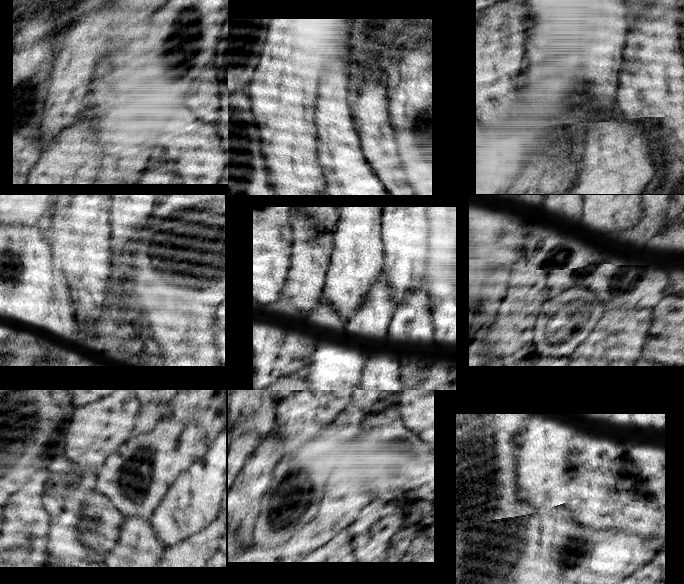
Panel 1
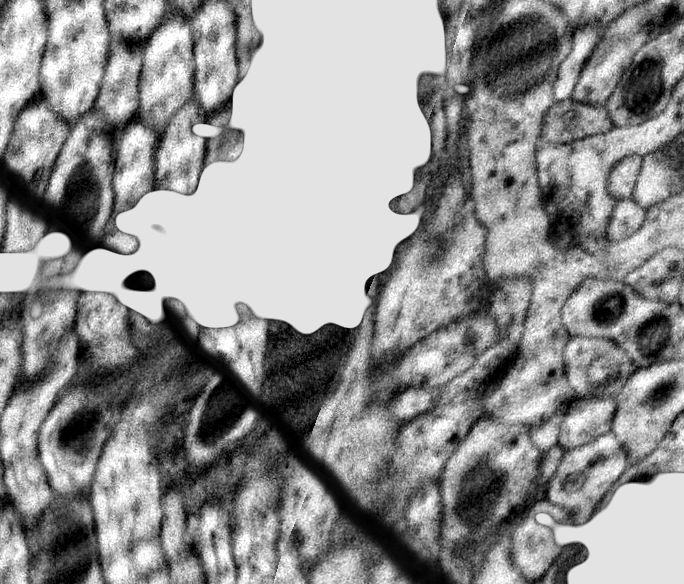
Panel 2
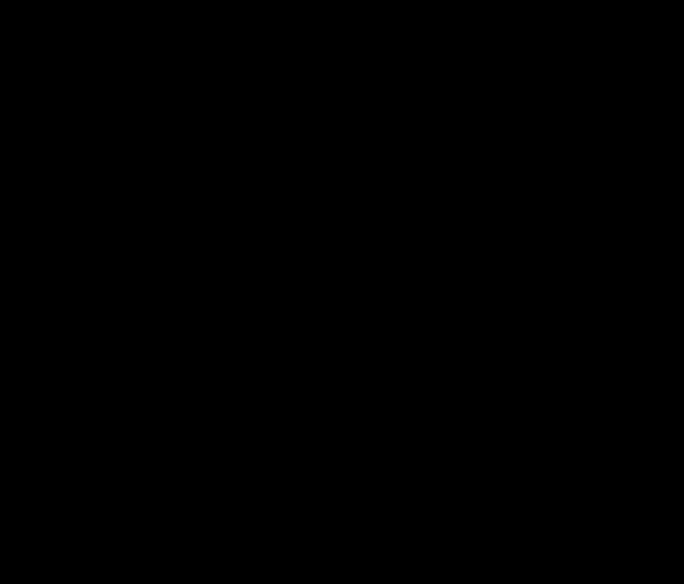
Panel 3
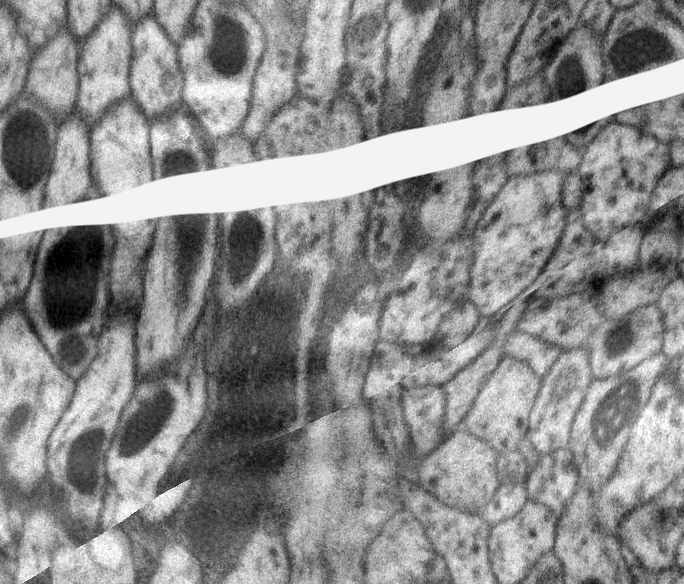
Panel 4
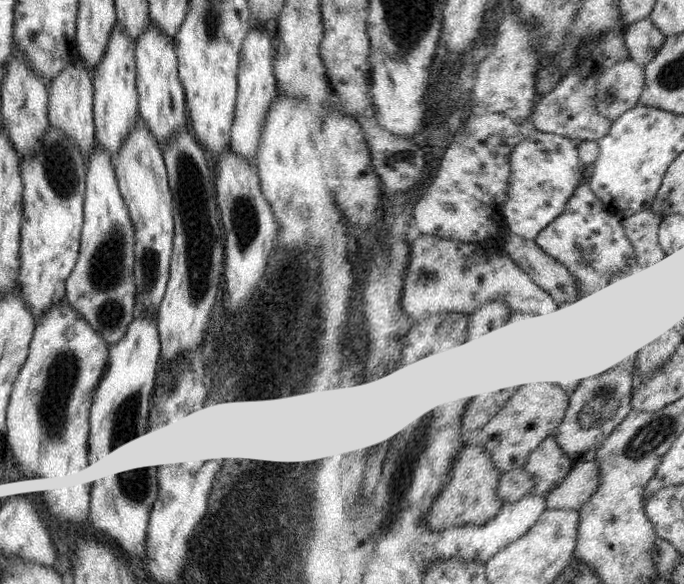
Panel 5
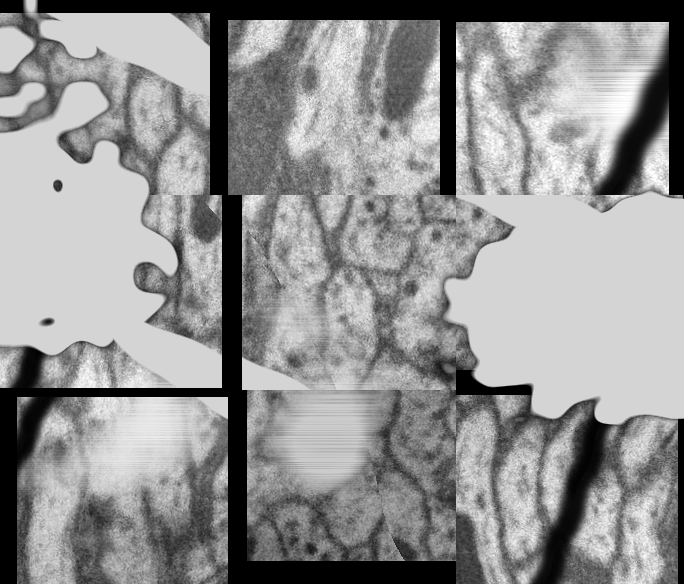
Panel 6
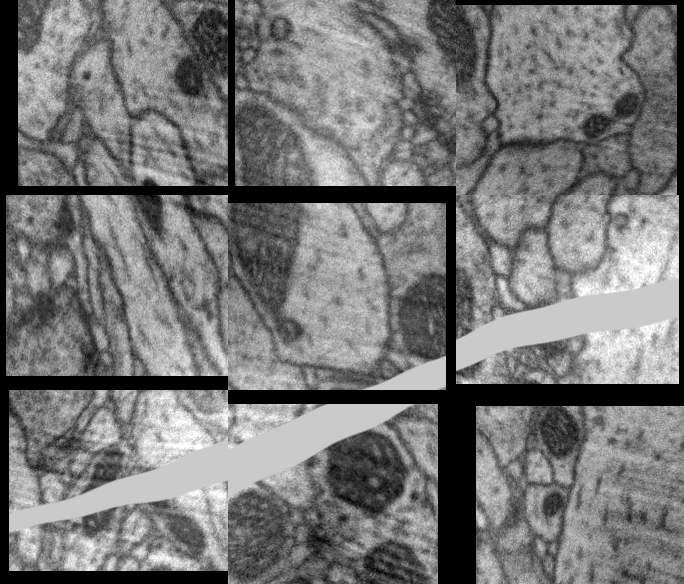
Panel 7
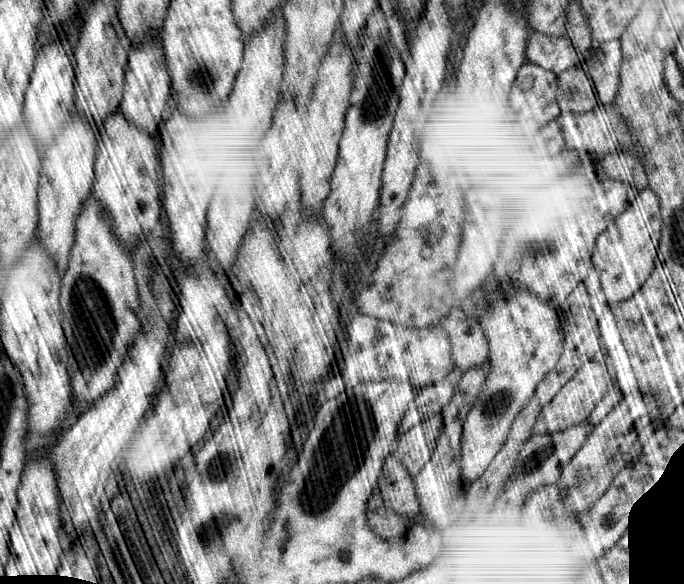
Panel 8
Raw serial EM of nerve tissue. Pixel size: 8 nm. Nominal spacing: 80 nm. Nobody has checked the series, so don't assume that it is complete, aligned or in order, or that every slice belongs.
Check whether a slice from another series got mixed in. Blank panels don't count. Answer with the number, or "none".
7

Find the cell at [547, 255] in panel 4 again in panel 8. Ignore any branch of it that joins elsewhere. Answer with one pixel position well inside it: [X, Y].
[485, 228]

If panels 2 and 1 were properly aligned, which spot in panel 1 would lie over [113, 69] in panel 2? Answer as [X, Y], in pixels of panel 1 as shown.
[296, 277]

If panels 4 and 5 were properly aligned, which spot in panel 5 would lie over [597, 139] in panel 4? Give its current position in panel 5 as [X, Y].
[623, 119]

